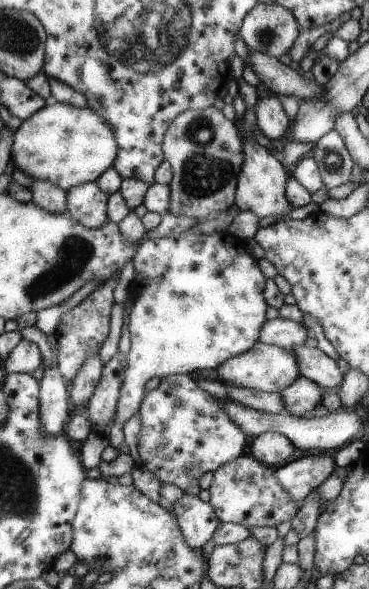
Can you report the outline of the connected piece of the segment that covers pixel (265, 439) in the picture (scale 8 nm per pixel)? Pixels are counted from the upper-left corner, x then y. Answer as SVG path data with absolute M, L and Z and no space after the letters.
M263 432L251 443L251 453L256 460L270 465L279 465L295 451L293 442L277 432Z

